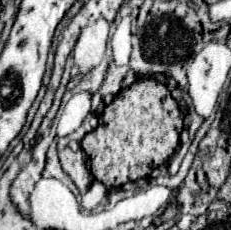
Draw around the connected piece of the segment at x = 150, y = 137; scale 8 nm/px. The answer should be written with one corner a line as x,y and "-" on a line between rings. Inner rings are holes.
145,78
133,82
115,96
101,114
99,126
83,138
81,148
89,158
95,180
103,182
107,188
119,188
127,182
149,178
157,166
165,164
179,144
181,130
183,112
169,94
167,86

